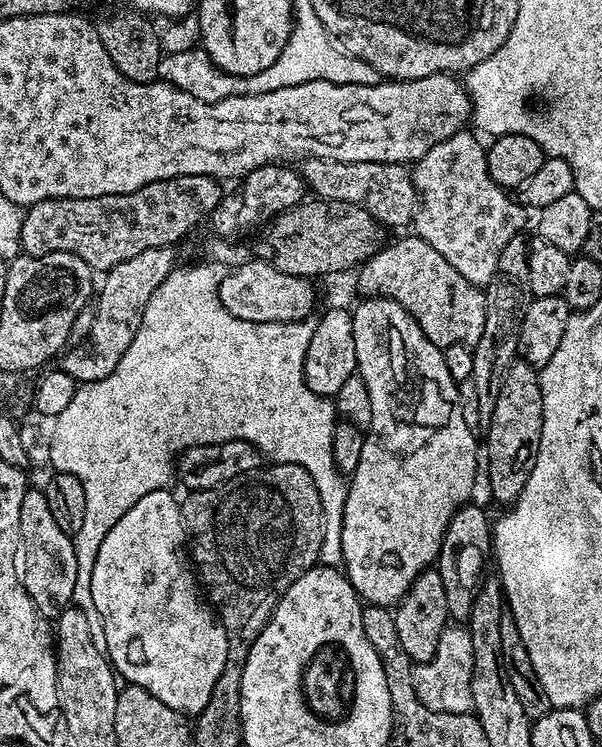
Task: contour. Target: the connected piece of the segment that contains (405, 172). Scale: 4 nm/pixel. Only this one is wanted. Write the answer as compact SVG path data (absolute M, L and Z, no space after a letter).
M307 157L298 168L305 185L312 188L317 197L334 202L350 202L364 208L374 219L380 221L385 229L411 225L416 218L418 197L412 181L411 171L402 164L383 164L382 162L334 162L322 158Z

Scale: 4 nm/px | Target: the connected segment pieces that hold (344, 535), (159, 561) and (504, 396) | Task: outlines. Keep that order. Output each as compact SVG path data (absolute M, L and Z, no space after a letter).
M364 298L359 301L357 308L351 309L352 330L354 336L354 350L356 351L356 367L358 374L366 382L366 390L370 390L370 410L372 417L366 429L362 454L358 461L357 469L352 472L347 481L348 497L344 503L344 510L339 517L340 523L340 552L344 555L343 571L352 584L352 589L361 601L377 608L391 609L399 604L407 594L408 588L419 575L431 569L437 563L442 538L450 518L459 508L469 503L472 487L476 484L476 436L473 429L462 418L460 409L460 394L457 381L450 378L450 370L446 370L444 353L437 344L431 344L422 334L418 322L414 322L411 314L398 302L383 298Z
M162 488L147 492L142 498L138 498L138 502L134 502L134 506L130 506L130 510L126 510L126 514L122 514L122 518L118 518L118 522L114 522L114 526L110 526L106 538L102 538L98 546L98 558L94 558L94 568L90 570L90 598L92 599L92 612L100 615L100 624L104 627L102 648L113 669L121 677L124 675L128 684L136 684L142 690L154 694L158 702L166 702L170 710L179 712L185 718L195 718L202 710L206 710L206 702L210 702L210 694L228 661L228 635L221 626L215 611L202 595L197 573L190 567L190 556L185 548L184 521L180 519L180 504L170 493L171 491Z
M516 358L501 379L493 416L488 426L488 488L492 496L503 506L520 499L522 490L530 478L530 470L536 461L536 447L540 441L542 394L537 369Z

